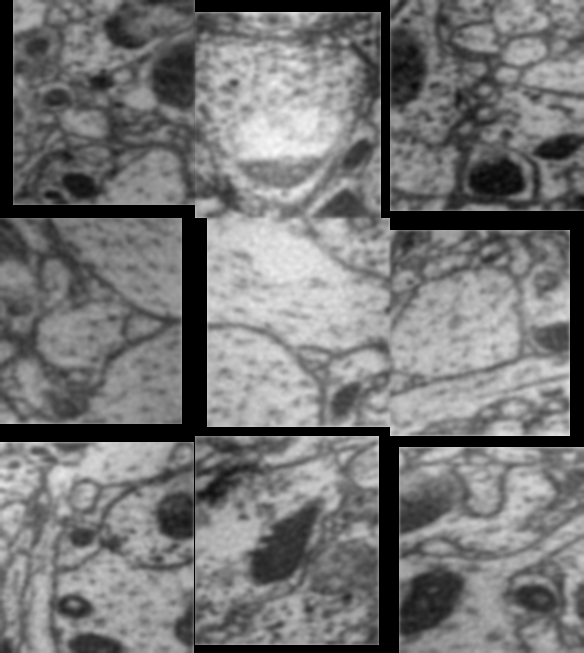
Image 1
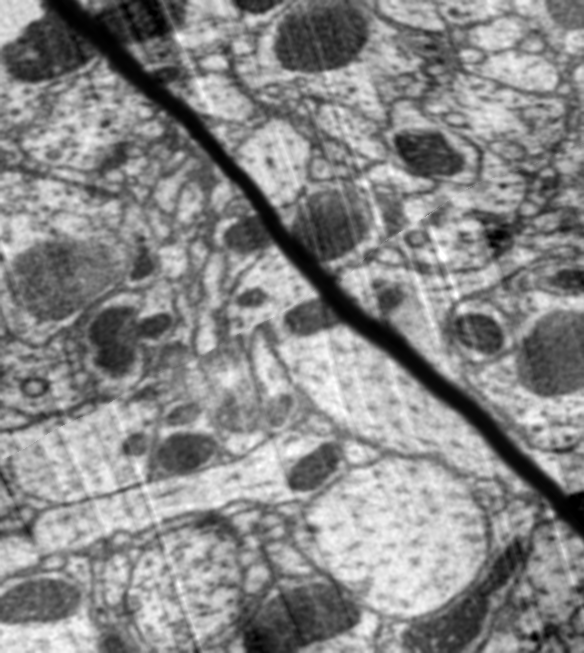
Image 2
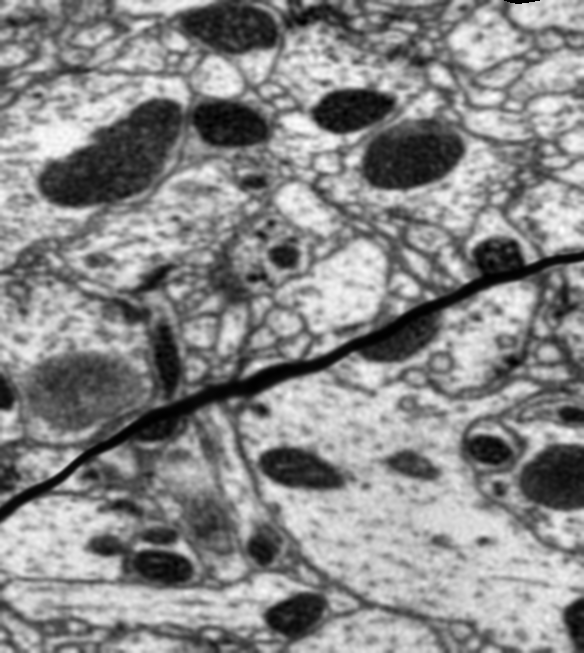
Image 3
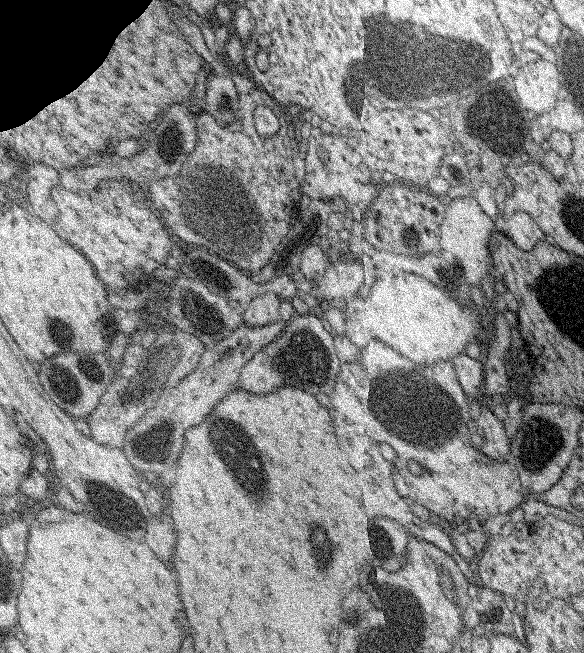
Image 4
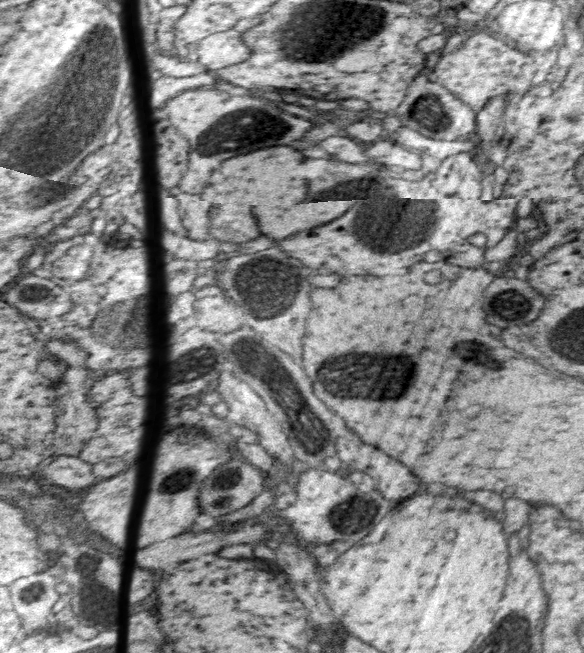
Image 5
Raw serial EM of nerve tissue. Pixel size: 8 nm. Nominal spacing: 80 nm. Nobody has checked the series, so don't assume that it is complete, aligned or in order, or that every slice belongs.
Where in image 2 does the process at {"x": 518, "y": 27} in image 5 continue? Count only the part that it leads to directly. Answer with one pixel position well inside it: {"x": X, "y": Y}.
{"x": 531, "y": 73}

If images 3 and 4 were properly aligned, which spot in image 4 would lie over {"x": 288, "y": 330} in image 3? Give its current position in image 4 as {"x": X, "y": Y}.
{"x": 359, "y": 336}

